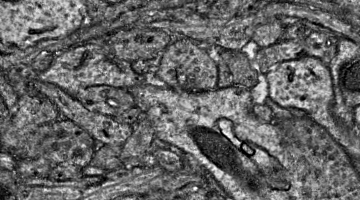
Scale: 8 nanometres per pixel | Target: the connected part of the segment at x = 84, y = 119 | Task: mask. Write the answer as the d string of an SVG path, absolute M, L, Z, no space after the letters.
M36 78L31 85L33 89L48 97L56 105L61 117L73 121L101 145L123 146L133 132L134 125L88 110L77 99L55 84Z

